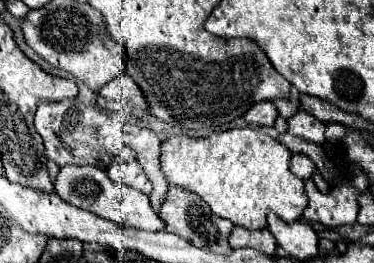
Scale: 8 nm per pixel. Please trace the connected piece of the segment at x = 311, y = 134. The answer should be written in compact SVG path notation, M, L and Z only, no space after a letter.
M297 110L297 114L293 114L291 118L287 118L287 132L289 134L299 136L303 140L317 142L319 146L325 144L323 130L325 130L325 124L319 122L315 116L307 114L305 110Z

